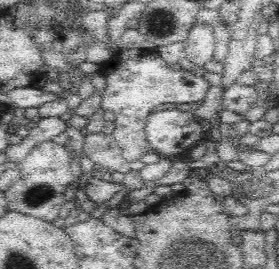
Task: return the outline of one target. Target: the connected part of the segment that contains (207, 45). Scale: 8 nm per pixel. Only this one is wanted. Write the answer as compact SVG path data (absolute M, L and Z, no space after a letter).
M197 21L197 25L190 31L190 40L185 45L185 58L194 67L205 68L215 61L215 50L213 25L206 26Z

